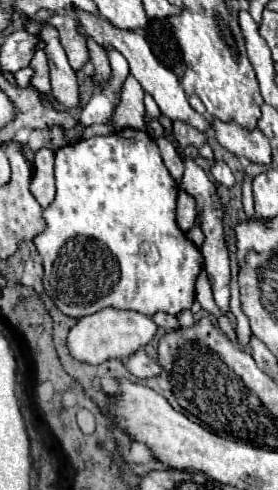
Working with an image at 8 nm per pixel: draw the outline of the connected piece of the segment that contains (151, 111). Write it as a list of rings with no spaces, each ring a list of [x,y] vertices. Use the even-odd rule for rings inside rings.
[[[146,94],[144,102],[146,102],[146,130],[150,130],[150,128],[148,128],[148,122],[150,122],[150,120],[158,120],[158,116],[160,116],[162,112],[160,112],[158,104],[154,102],[154,98],[152,98],[150,94]]]

